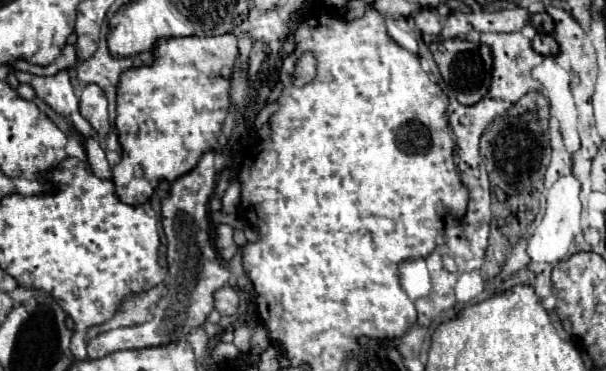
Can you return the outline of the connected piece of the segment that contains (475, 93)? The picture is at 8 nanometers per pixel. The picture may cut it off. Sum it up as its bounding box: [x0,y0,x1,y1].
[431,38,491,106]

